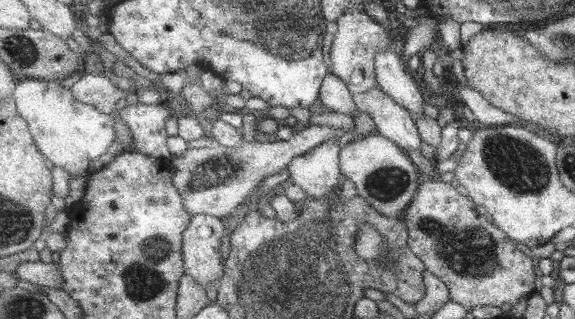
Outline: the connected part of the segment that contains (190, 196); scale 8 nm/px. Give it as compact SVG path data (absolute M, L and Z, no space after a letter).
M310 125L299 127L290 140L244 141L240 147L227 147L215 142L211 147L188 149L180 156L171 157L173 181L190 213L204 213L222 218L236 212L264 178L288 169L293 158L314 150L326 140L340 138L344 134L346 131L340 128Z

